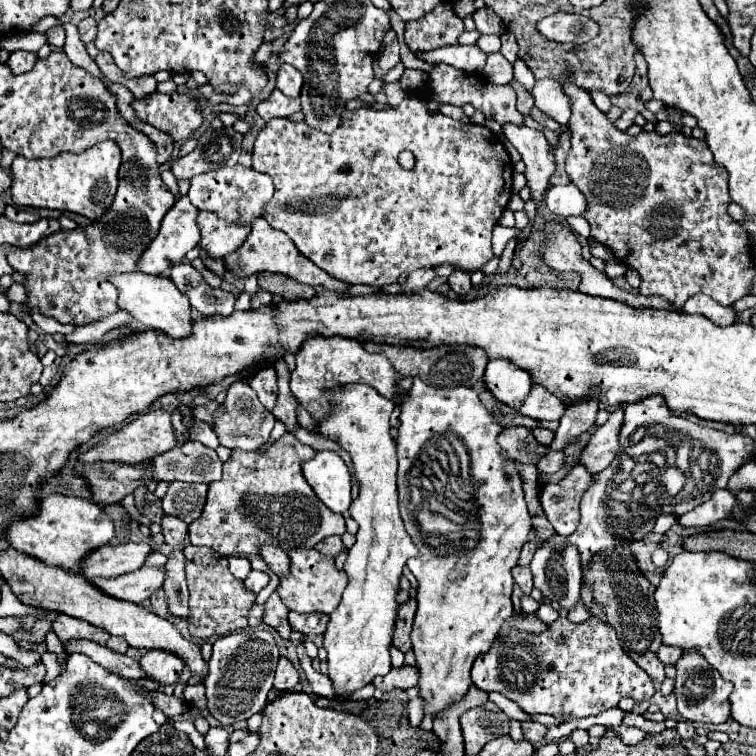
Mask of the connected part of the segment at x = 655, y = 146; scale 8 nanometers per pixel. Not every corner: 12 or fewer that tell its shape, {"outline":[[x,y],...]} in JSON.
{"outline":[[587,90],[565,170],[639,294],[721,306],[755,276],[707,142],[629,136]]}

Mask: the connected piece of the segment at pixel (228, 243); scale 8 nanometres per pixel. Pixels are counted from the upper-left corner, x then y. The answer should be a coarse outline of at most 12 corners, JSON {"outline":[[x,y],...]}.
{"outline":[[197,216],[199,246],[221,260],[245,242],[251,226]]}

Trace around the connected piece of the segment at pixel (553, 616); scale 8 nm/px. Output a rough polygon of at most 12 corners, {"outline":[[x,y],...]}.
{"outline":[[542,604],[536,615],[546,624],[559,617],[551,605]]}

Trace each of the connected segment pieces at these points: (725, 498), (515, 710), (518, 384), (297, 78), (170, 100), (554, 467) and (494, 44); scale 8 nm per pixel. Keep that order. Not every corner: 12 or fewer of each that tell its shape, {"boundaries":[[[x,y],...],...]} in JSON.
{"boundaries":[[[729,490],[713,496],[683,514],[683,526],[709,526],[741,510]],[[489,692],[509,718],[529,720],[529,716],[509,698],[499,692]],[[489,360],[483,378],[493,396],[513,406],[533,386],[513,362]],[[281,64],[277,88],[287,98],[299,98],[303,76]],[[187,94],[135,100],[137,116],[187,140],[203,118]],[[545,446],[537,460],[537,470],[555,474],[563,462],[563,454]],[[481,36],[477,40],[485,54],[499,52],[499,36]]]}

